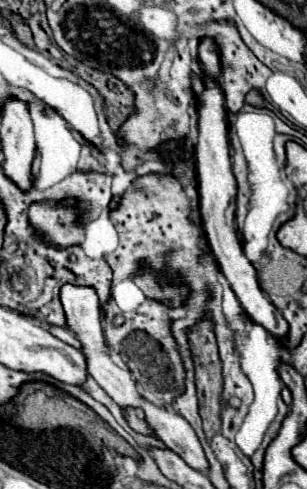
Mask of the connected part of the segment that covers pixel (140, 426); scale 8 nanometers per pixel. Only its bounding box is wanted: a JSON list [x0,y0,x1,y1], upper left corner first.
[122,407,154,437]

